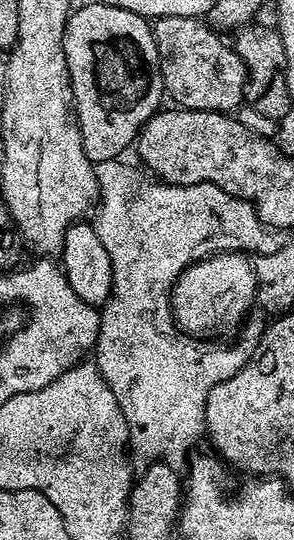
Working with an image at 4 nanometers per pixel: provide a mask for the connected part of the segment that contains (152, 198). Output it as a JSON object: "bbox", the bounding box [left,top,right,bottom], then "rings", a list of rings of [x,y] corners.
{"bbox":[93,158,265,469],"rings":[[[118,158],[94,164],[95,180],[99,182],[99,194],[97,196],[99,220],[94,220],[93,226],[97,237],[101,237],[101,245],[105,245],[105,253],[109,253],[109,261],[113,265],[113,289],[111,290],[111,296],[107,298],[106,304],[101,311],[99,336],[93,348],[93,362],[98,367],[101,377],[105,377],[109,389],[113,389],[113,397],[117,397],[117,405],[121,405],[121,413],[127,422],[127,434],[134,454],[136,456],[139,454],[143,461],[158,461],[165,467],[179,469],[188,462],[189,454],[187,455],[187,450],[198,441],[199,435],[201,439],[204,434],[205,405],[209,397],[209,389],[213,389],[213,385],[217,385],[221,381],[233,377],[233,373],[237,373],[243,368],[245,361],[249,361],[249,357],[253,357],[253,349],[257,349],[257,345],[261,341],[265,323],[264,320],[254,319],[254,317],[248,318],[238,332],[238,334],[240,333],[239,340],[236,343],[229,344],[228,347],[222,347],[219,341],[196,342],[192,336],[180,330],[175,322],[174,315],[171,314],[171,289],[175,285],[175,278],[190,265],[188,259],[191,255],[202,252],[205,245],[226,243],[234,248],[237,244],[243,243],[243,227],[251,227],[251,219],[239,219],[239,211],[243,211],[243,215],[247,215],[247,211],[252,204],[248,202],[245,206],[239,207],[239,199],[237,197],[225,193],[212,183],[194,183],[193,185],[173,185],[168,183],[166,185],[155,185],[159,187],[138,187],[135,184],[134,169],[126,167],[123,162],[122,158]]]}

